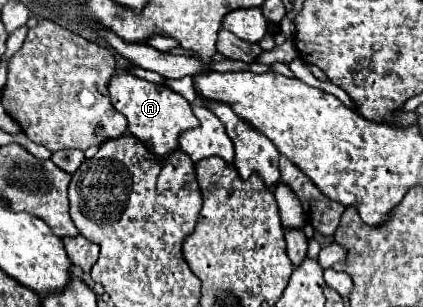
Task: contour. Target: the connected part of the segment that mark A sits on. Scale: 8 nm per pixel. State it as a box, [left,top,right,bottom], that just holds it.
[108,73,198,157]

